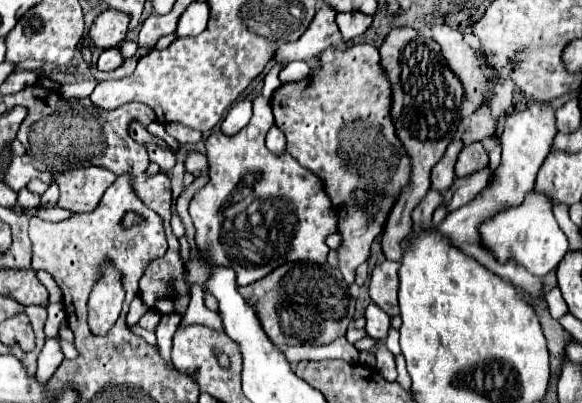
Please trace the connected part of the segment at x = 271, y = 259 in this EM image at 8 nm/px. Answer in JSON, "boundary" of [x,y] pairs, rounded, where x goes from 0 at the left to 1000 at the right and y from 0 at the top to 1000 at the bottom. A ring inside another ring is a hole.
{"boundary":[[[440,241],[436,246],[436,285],[430,305],[409,325],[405,335],[385,335],[381,325],[364,330],[354,345],[354,390],[361,409],[361,449],[333,479],[326,499],[326,538],[337,563],[337,603],[347,613],[347,623],[357,628],[364,653],[399,663],[405,672],[405,697],[409,707],[430,707],[450,687],[457,687],[467,667],[495,653],[495,648],[519,648],[533,643],[540,653],[560,653],[564,633],[564,608],[560,588],[577,573],[577,524],[570,514],[570,499],[557,479],[557,459],[550,444],[522,419],[502,385],[471,385],[457,370],[454,360],[454,330],[457,320],[471,310],[464,251],[457,241]],[[423,429],[433,429],[440,439],[440,479],[450,469],[443,484],[450,499],[457,494],[488,494],[502,509],[502,529],[509,538],[509,553],[502,563],[485,563],[481,573],[488,578],[464,578],[460,588],[447,593],[436,608],[436,638],[440,643],[416,643],[416,613],[405,593],[385,593],[385,533],[381,533],[381,509],[388,489],[409,464],[416,439]]]}

